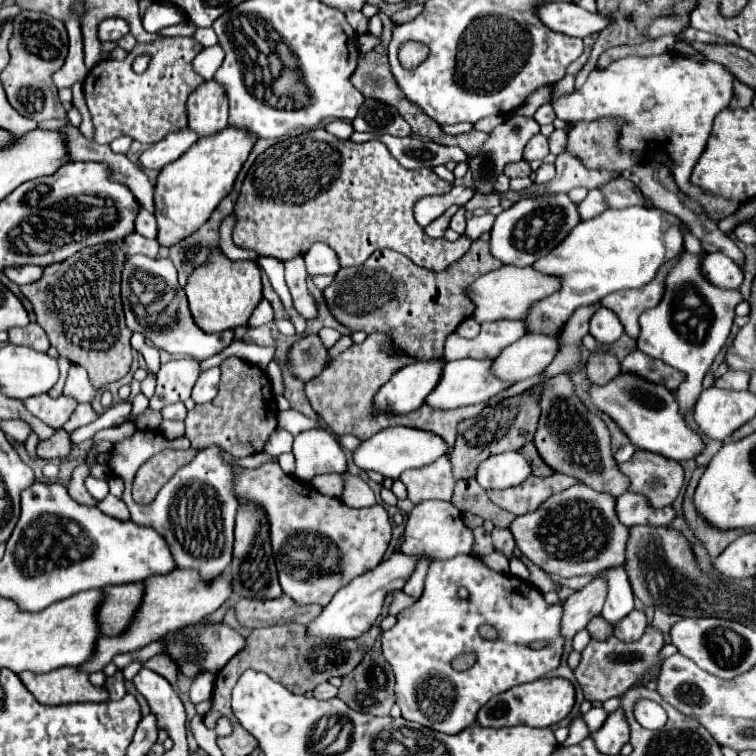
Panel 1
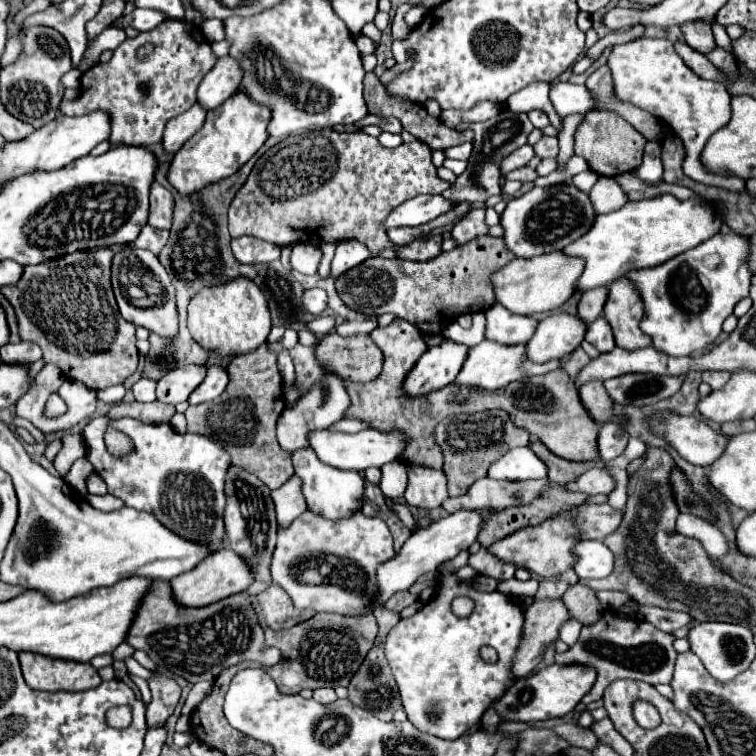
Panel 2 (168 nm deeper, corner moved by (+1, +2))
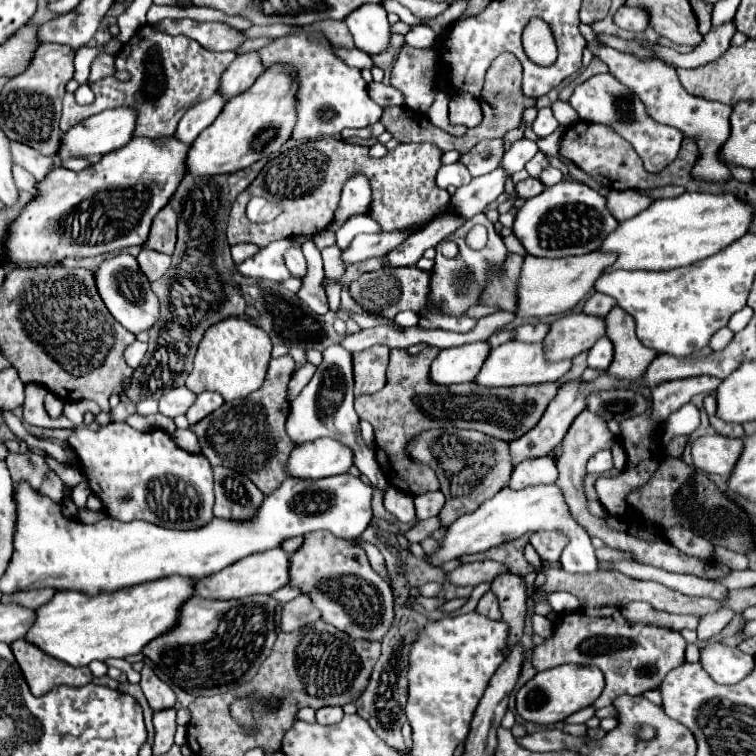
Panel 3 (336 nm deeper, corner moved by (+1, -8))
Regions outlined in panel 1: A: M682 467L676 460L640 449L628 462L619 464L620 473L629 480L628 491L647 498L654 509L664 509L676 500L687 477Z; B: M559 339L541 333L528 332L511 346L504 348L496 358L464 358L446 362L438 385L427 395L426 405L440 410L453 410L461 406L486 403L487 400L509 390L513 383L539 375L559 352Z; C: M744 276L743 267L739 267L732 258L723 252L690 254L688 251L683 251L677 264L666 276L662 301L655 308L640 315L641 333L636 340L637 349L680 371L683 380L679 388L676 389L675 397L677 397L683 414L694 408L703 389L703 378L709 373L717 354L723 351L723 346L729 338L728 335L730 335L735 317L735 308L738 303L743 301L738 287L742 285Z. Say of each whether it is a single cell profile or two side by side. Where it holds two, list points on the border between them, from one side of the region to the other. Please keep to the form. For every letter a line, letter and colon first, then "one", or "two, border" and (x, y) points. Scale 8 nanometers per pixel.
A: one
B: two, border (493, 358), (490, 370), (499, 378), (512, 383)
C: two, border (706, 252), (701, 261), (703, 275), (720, 287), (737, 288)

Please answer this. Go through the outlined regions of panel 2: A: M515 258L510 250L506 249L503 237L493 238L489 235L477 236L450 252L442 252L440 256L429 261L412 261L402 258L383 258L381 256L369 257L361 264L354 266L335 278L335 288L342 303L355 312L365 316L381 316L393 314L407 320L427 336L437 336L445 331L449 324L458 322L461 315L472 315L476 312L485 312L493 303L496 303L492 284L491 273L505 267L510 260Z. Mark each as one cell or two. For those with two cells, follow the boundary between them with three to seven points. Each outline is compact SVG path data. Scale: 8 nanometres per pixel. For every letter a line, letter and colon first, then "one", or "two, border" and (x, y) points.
A: one

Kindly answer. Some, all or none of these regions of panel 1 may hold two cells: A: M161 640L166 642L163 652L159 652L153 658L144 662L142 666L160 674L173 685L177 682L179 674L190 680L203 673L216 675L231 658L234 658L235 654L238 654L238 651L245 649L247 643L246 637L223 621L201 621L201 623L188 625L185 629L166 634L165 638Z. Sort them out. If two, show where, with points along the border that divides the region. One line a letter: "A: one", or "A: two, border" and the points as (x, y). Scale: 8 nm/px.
A: two, border (163, 651), (177, 665), (179, 673)

